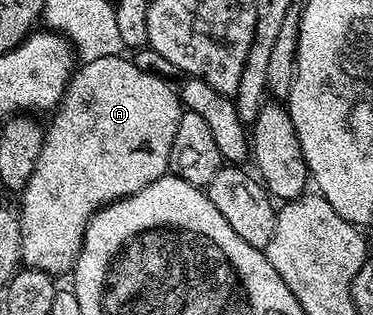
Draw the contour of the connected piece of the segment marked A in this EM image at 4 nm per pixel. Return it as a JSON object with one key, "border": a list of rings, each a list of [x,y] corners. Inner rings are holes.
{"border":[[[123,55],[85,60],[73,71],[72,78],[68,81],[68,88],[64,92],[64,97],[60,99],[59,106],[51,113],[50,119],[52,121],[46,124],[42,150],[38,154],[38,162],[34,162],[34,172],[30,174],[30,180],[26,182],[24,191],[19,193],[18,196],[18,200],[20,200],[20,208],[18,207],[20,258],[27,267],[49,272],[54,278],[59,277],[59,272],[71,273],[76,266],[76,259],[84,241],[84,231],[87,230],[88,223],[92,220],[94,213],[100,211],[104,205],[112,203],[113,200],[120,200],[123,196],[133,196],[138,190],[142,190],[156,180],[162,179],[163,176],[169,175],[170,146],[174,146],[174,133],[178,130],[182,105],[177,89],[175,87],[171,88],[168,84],[171,83],[163,76],[146,74],[143,70],[138,70],[138,66],[134,66],[131,59],[125,58]]]}

